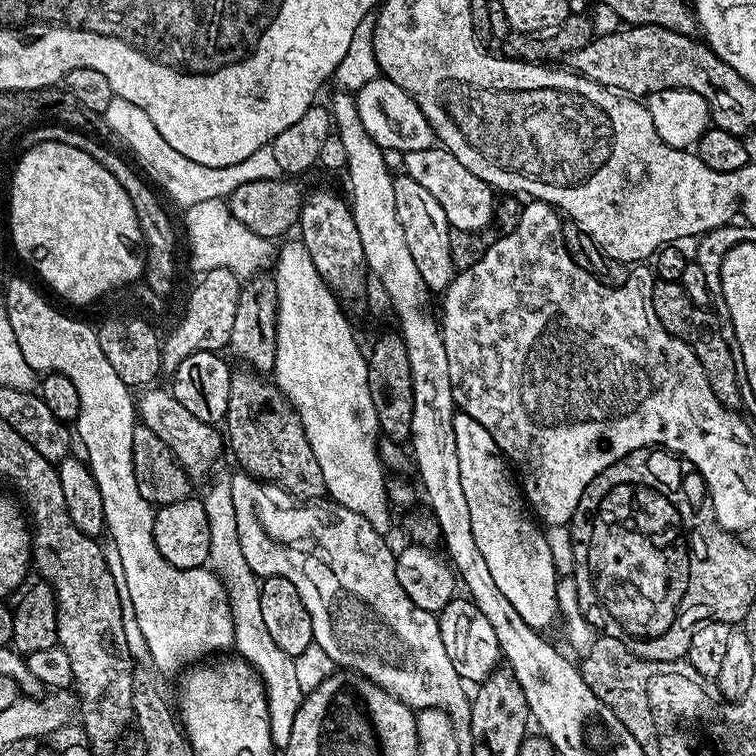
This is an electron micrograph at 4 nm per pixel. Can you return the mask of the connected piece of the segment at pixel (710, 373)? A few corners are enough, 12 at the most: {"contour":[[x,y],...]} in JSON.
{"contour":[[657,279],[654,314],[694,350],[724,408],[746,400],[736,353],[708,308]]}

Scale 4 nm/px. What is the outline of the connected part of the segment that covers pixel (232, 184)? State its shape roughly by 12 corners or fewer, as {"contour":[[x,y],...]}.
{"contour":[[113,95],[107,126],[181,208],[283,175],[270,144],[208,167],[170,146],[140,106]]}

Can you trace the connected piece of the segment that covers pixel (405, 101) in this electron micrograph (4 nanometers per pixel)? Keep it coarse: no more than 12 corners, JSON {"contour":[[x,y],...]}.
{"contour":[[377,78],[355,93],[379,148],[433,147],[434,133],[402,86]]}

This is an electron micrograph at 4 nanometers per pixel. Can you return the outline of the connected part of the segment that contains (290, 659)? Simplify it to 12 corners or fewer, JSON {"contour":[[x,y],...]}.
{"contour":[[232,470],[203,495],[207,567],[226,588],[234,648],[264,681],[283,750],[306,693],[295,657],[263,621],[261,581],[242,555]]}

